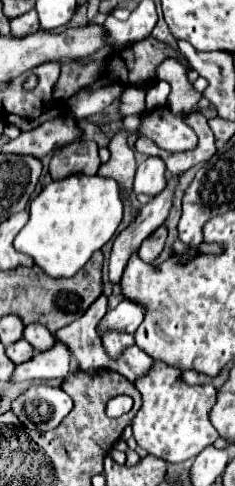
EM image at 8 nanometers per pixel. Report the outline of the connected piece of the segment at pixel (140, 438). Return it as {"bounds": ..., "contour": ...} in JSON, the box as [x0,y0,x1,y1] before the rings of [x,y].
{"bounds":[132,362,218,462],"contour":[[[156,362],[146,376],[134,382],[142,394],[142,410],[132,420],[134,438],[148,454],[168,462],[194,458],[218,438],[216,428],[208,420],[208,412],[216,402],[214,386],[188,386],[180,380],[180,374],[182,370]]]}

